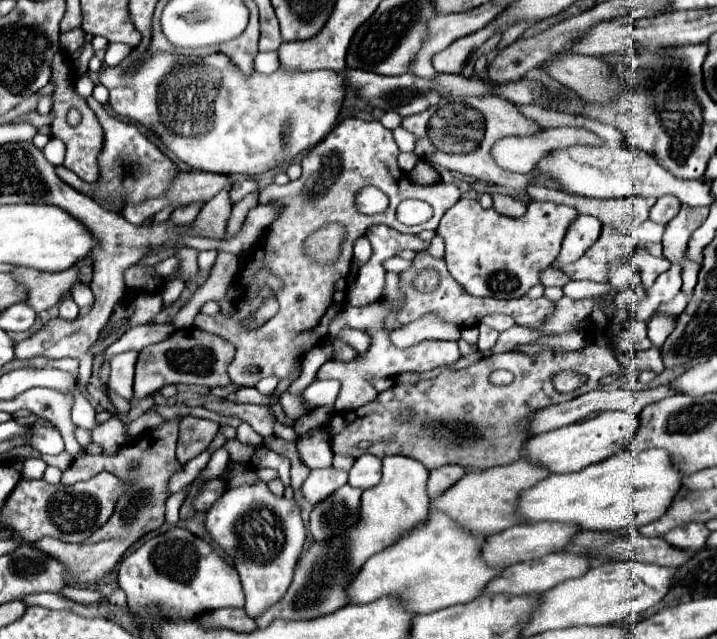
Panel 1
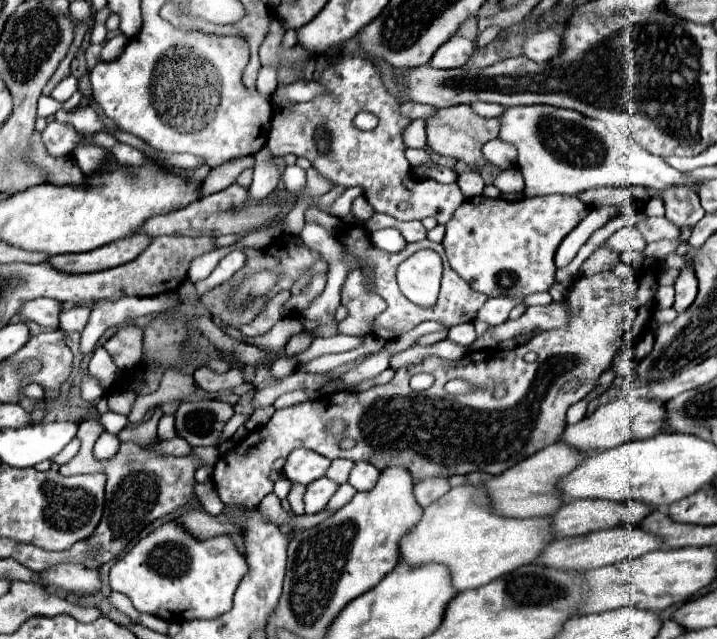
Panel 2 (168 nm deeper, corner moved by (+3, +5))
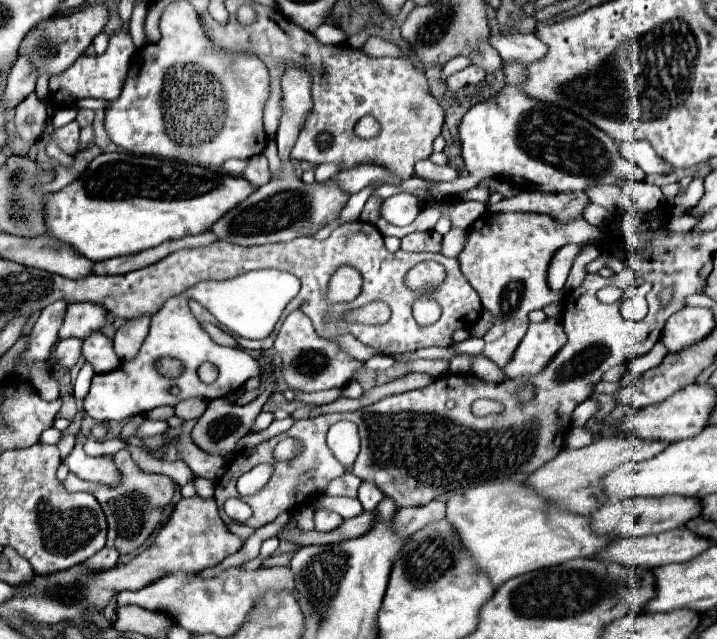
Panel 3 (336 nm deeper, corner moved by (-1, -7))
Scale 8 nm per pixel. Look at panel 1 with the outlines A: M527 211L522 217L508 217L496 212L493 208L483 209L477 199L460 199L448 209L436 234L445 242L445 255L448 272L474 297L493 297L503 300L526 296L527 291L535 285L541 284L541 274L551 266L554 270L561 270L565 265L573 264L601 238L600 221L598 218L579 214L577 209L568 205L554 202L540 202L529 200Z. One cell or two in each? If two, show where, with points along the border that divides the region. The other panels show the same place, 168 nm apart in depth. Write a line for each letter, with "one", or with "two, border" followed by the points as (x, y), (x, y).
A: two, border (578, 213), (565, 232), (561, 240), (560, 250), (551, 263), (552, 265)

